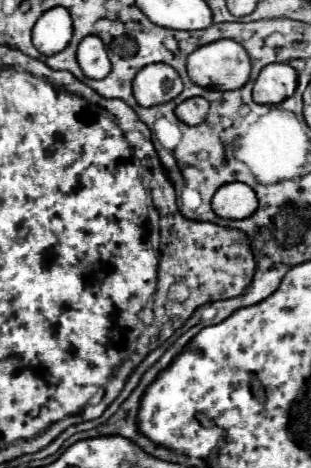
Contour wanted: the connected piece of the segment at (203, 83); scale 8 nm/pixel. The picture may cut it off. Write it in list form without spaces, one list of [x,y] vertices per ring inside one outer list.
[[[220,39],[188,55],[188,75],[200,87],[240,89],[250,79],[250,57],[234,39]]]

